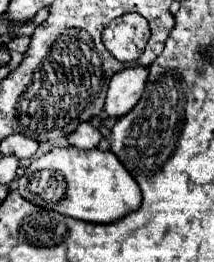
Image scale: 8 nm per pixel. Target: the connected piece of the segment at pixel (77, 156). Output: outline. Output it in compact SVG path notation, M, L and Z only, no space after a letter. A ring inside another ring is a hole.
M75 146L53 148L41 158L33 160L25 174L17 180L19 194L43 208L55 210L63 216L71 216L87 222L109 224L125 214L137 210L141 204L141 190L133 176L123 168L113 152L99 148L75 150Z

